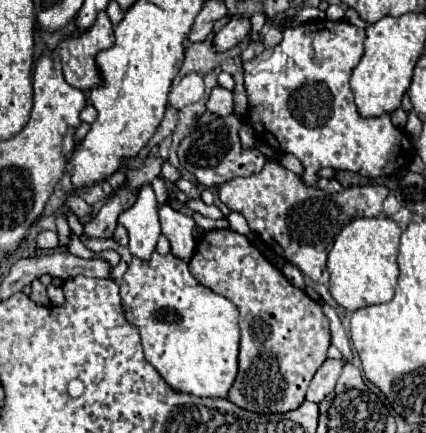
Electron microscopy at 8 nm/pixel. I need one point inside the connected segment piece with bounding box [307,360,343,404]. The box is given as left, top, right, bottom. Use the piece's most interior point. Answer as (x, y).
(323, 382)

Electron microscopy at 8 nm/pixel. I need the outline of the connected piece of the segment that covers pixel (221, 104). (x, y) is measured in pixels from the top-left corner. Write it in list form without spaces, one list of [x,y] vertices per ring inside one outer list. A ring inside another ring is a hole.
[[[215,86],[211,90],[205,106],[209,112],[215,112],[217,116],[229,116],[233,112],[233,92],[229,92],[221,86]]]

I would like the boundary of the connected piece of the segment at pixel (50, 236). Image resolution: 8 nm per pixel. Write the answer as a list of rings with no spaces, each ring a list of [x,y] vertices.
[[[49,230],[39,232],[35,244],[37,244],[39,250],[51,250],[51,248],[57,248],[57,246],[59,246],[59,242],[57,242],[57,232],[49,232]]]

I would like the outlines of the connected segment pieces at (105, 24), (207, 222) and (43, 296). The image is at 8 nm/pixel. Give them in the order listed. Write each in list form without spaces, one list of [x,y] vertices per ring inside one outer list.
[[[99,12],[91,28],[65,36],[55,52],[61,58],[65,80],[79,88],[91,90],[99,84],[99,70],[95,66],[95,54],[113,46],[113,24],[107,18],[107,12]]]
[[[193,213],[192,216],[196,222],[196,225],[207,231],[229,228],[229,222],[227,218],[223,218],[220,220],[212,220],[209,218],[205,218],[204,216],[201,216],[201,214],[199,213]]]
[[[35,280],[35,282],[31,284],[31,300],[33,300],[37,306],[49,306],[49,304],[51,304],[45,286],[43,286],[39,280]]]

